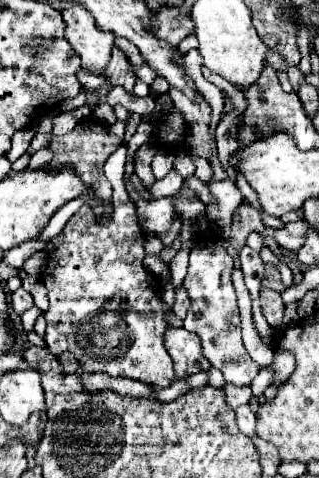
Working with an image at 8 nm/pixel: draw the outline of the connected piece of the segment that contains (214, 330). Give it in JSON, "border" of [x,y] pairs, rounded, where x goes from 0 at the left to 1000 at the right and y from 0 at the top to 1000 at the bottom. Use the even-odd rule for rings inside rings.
{"border":[[[605,517],[592,538],[586,579],[574,600],[599,626],[599,642],[580,663],[580,688],[605,692],[630,705],[636,743],[661,755],[674,772],[687,772],[712,801],[730,805],[787,805],[787,797],[812,785],[812,764],[781,747],[762,709],[755,709],[755,663],[743,642],[743,621],[724,588],[730,571],[730,538],[705,521],[655,521],[655,517]]]}

